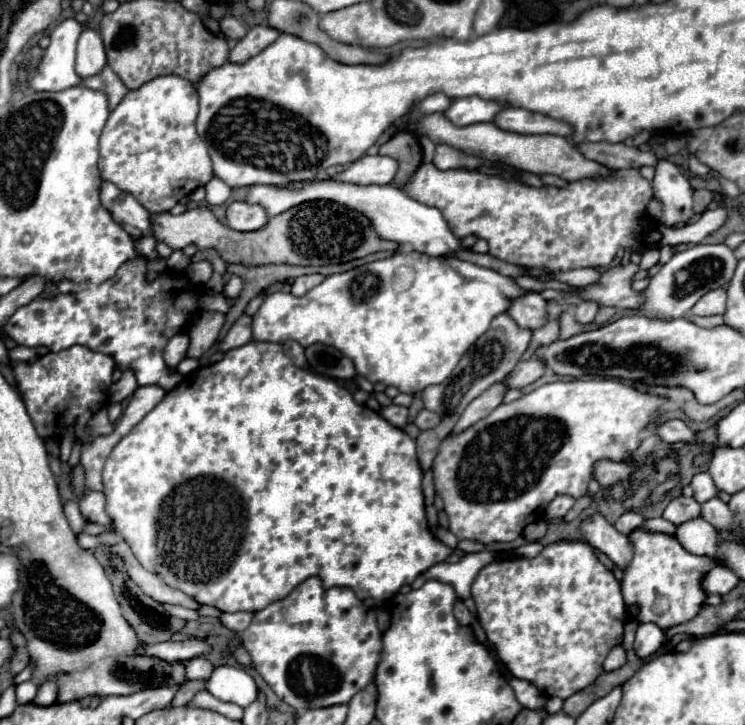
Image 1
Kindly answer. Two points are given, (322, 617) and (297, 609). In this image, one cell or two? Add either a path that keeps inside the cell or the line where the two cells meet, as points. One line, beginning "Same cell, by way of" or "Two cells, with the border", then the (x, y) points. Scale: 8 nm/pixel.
Same cell, by way of (309, 612)

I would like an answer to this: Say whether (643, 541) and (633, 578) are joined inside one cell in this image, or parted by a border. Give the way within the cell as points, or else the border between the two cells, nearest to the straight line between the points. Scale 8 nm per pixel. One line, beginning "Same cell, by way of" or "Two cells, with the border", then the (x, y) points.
Same cell, by way of (648, 555), (644, 563)

